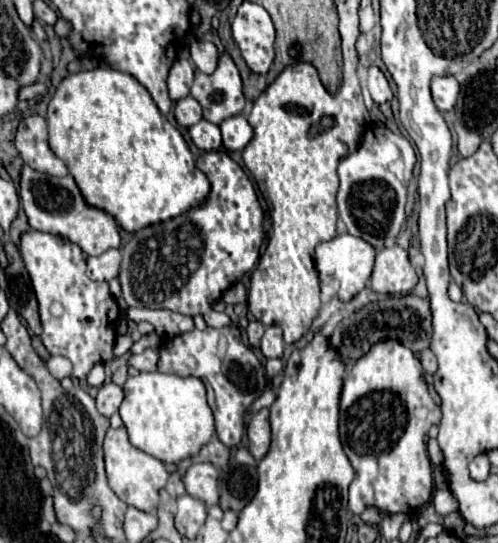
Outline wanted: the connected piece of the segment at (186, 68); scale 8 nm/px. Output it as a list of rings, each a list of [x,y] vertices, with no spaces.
[[[176,59],[168,73],[168,91],[170,99],[178,101],[190,93],[190,85],[194,81],[194,65],[188,59]]]

